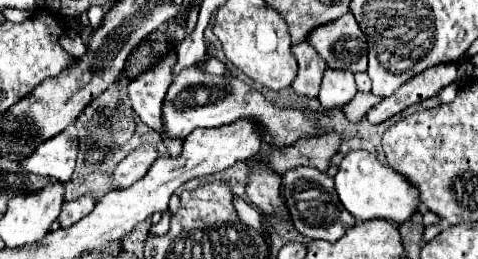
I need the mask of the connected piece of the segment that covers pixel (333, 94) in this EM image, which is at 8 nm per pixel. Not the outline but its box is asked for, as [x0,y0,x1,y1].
[317,68,357,108]

